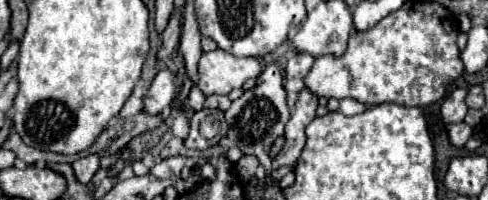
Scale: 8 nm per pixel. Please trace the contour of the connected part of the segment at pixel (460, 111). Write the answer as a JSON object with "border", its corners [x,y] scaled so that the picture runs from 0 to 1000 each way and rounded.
{"border":[[[934,440],[910,510],[906,510],[906,540],[902,540],[902,580],[914,620],[934,620],[934,610],[947,610],[951,580],[955,580],[955,550],[959,530],[951,520],[951,480],[955,480],[955,450],[951,440]]]}

